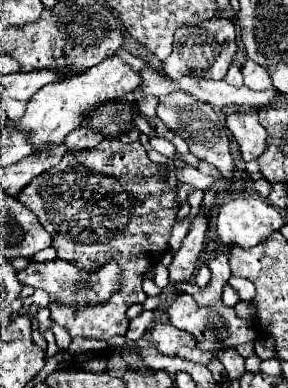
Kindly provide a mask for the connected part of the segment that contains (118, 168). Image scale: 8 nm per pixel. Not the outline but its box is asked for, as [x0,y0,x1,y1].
[17,140,177,340]

